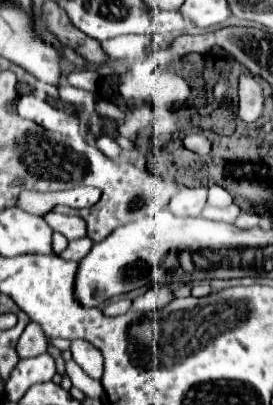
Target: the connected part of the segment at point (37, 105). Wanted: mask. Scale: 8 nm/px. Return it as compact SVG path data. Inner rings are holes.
M22 95L18 101L18 115L30 121L36 121L44 129L60 131L60 133L78 133L80 131L80 117L68 115L60 109L54 109L46 101L38 99L36 95Z

